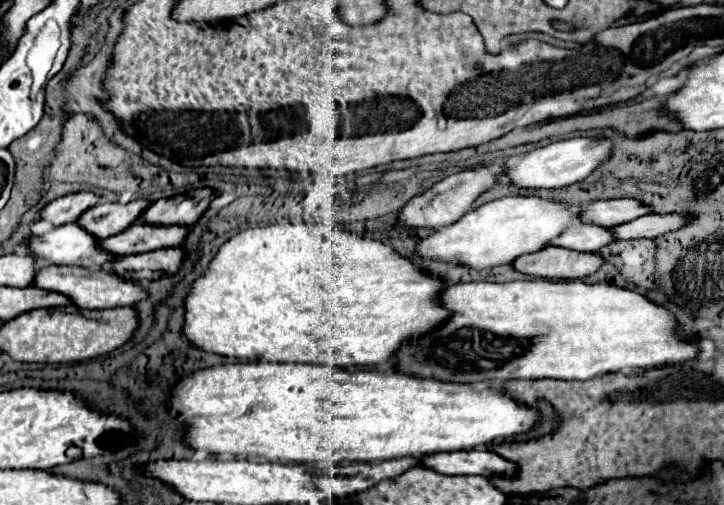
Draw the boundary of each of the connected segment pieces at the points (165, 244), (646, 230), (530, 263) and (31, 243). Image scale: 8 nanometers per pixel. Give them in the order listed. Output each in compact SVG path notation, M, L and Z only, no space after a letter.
M134 224L122 234L110 236L102 240L102 248L110 250L118 256L128 256L128 254L142 254L142 252L152 252L160 248L170 248L170 246L180 246L190 234L190 226L170 226L170 228L158 228L156 224Z
M648 214L638 220L632 220L628 224L620 224L614 228L616 238L628 240L628 238L658 238L668 232L676 232L682 228L682 224L690 224L690 216L678 216L674 214Z
M546 246L532 254L522 254L512 266L530 276L538 278L562 278L576 280L594 274L604 264L598 252L576 252L562 246Z
M64 224L54 228L52 232L32 236L28 240L28 254L52 264L86 268L102 268L106 260L118 258L106 256L106 252L98 252L94 244L98 244L98 238L92 238L86 228L78 228L78 224Z

